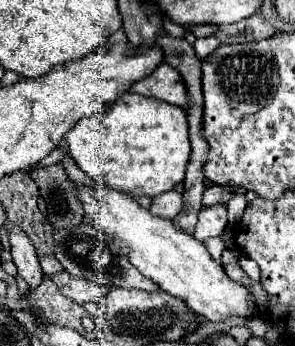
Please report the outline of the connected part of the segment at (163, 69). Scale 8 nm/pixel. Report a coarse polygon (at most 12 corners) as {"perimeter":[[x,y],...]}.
{"perimeter":[[168,63],[132,83],[130,93],[188,105],[184,81]]}

